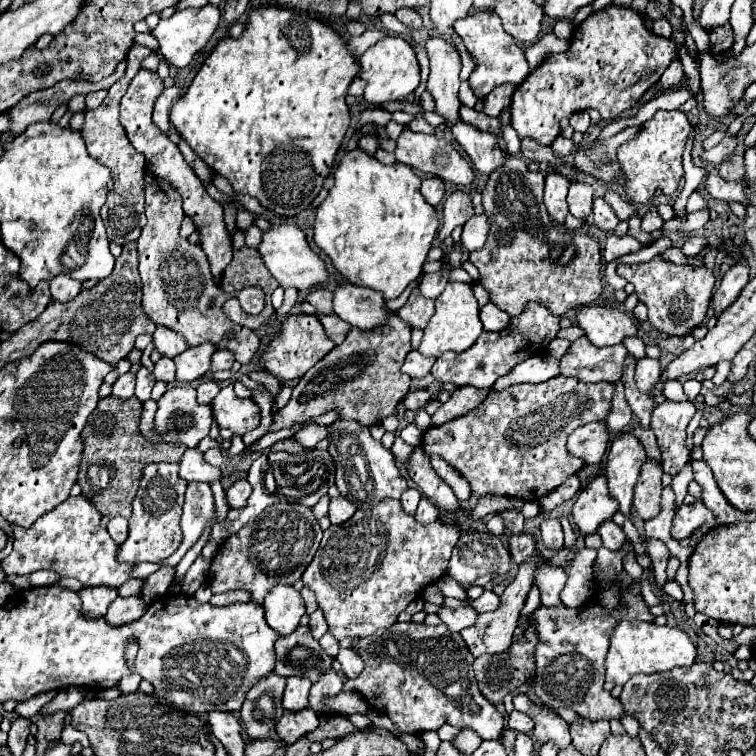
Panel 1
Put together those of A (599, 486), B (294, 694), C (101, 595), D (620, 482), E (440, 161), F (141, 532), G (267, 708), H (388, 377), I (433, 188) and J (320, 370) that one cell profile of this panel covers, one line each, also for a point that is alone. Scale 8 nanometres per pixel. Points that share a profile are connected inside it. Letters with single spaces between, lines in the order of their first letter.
A
B
C
D
E
F
G
H J
I

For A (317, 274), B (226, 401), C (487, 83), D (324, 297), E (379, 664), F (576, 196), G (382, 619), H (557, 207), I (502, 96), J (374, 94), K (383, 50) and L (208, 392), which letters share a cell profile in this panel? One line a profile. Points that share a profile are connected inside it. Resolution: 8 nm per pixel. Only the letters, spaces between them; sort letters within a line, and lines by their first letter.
A
B
C
D
E
F
G
H
I
J K
L

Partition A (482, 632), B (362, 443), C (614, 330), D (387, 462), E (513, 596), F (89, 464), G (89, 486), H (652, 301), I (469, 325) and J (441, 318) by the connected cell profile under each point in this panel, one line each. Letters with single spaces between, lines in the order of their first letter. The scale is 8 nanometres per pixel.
A E
B D
C
F G
H
I J

